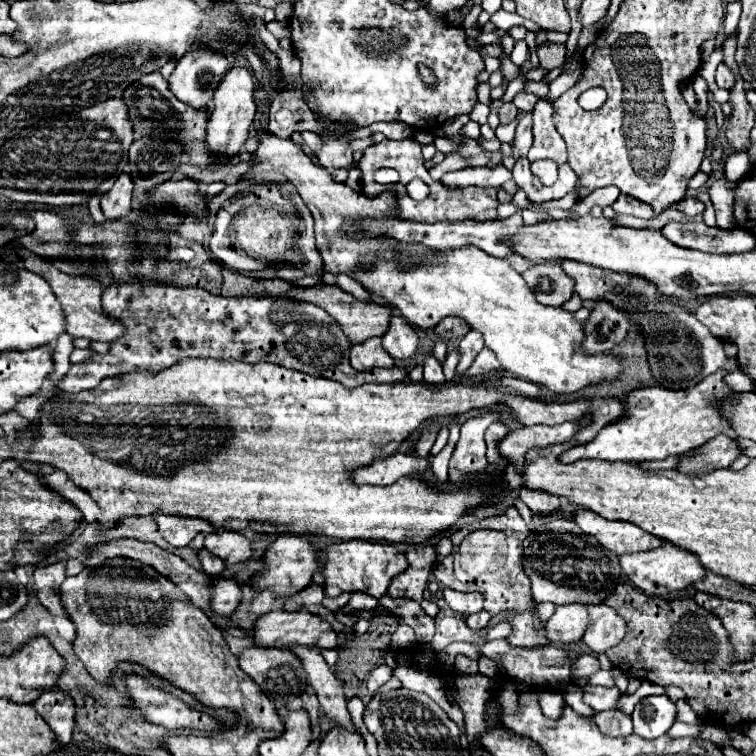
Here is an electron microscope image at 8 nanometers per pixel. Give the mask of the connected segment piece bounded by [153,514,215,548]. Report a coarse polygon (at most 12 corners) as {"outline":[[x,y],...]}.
{"outline":[[153,516],[161,536],[175,548],[191,544],[197,532],[215,528],[199,518]]}

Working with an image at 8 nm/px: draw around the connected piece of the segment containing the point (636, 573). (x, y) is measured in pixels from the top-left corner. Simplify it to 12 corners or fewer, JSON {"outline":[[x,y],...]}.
{"outline":[[669,542],[619,556],[629,582],[667,596],[705,580],[697,556]]}

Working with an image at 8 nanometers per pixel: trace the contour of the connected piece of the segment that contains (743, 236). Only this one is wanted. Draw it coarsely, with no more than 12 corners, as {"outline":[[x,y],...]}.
{"outline":[[671,222],[663,236],[681,248],[713,254],[755,250],[745,228],[731,232],[705,222]]}

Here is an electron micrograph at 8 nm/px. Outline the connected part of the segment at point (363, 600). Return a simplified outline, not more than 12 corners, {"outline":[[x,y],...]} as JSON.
{"outline":[[351,594],[345,614],[377,608],[377,598],[369,594]]}

